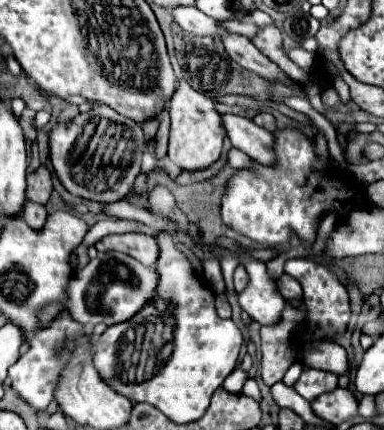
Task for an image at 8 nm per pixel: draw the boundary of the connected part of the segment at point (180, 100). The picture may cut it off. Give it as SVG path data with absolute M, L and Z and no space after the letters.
M179 81L175 95L169 101L171 133L169 133L169 159L181 169L203 169L221 157L225 127L213 101L195 91L187 81Z

